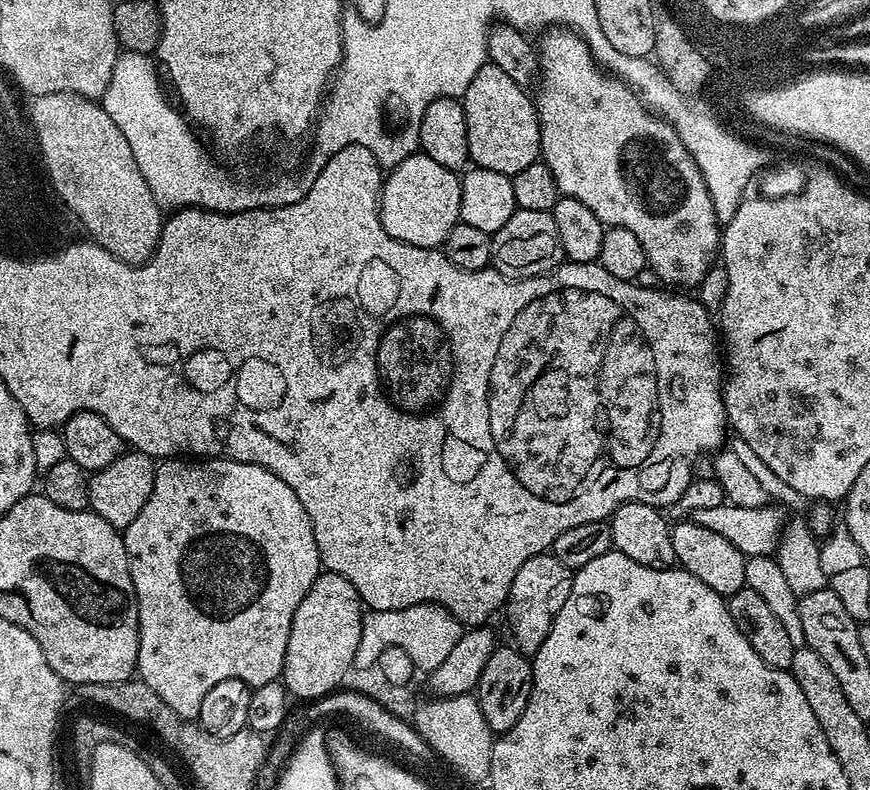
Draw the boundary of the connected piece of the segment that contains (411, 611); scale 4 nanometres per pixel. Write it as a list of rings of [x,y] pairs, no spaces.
[[[415,604],[402,610],[365,611],[362,622],[362,638],[358,638],[358,654],[354,654],[354,665],[357,669],[375,669],[378,654],[386,646],[402,646],[410,658],[414,658],[421,673],[430,674],[454,650],[454,642],[462,635],[462,625],[446,609],[436,604]]]

